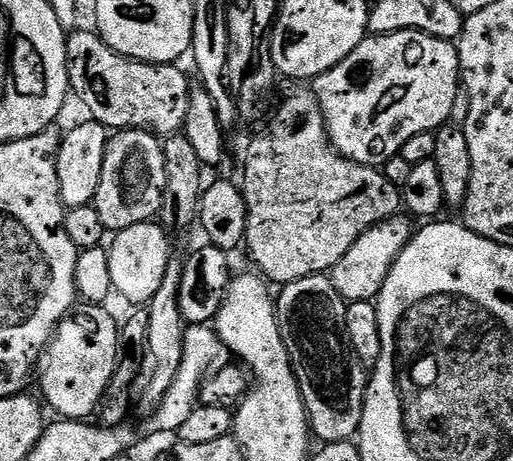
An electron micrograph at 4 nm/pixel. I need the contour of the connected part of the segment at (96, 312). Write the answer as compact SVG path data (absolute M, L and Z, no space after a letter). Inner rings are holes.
M91 303L82 309L76 308L74 312L63 318L55 331L51 342L43 350L42 357L39 358L37 366L37 381L43 388L42 400L48 406L52 405L56 409L60 418L67 418L71 421L82 421L90 418L103 404L103 398L108 396L111 381L115 377L115 367L119 363L121 356L121 325L115 322L115 317L109 310L103 309L102 304Z

